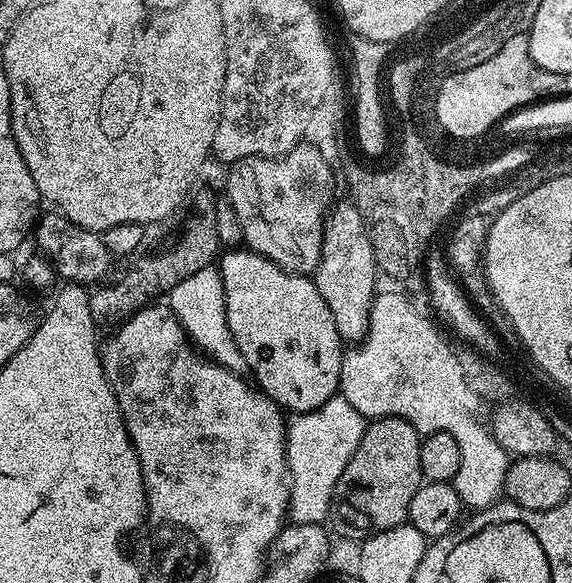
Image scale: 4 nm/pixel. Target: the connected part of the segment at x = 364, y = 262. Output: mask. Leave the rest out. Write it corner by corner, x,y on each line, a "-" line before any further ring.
349,200
337,202
325,216
322,239
322,253
312,280
318,293
334,316
334,325
340,338
346,343
363,342
369,329
369,311
375,299
376,255
370,245
364,219
356,205

